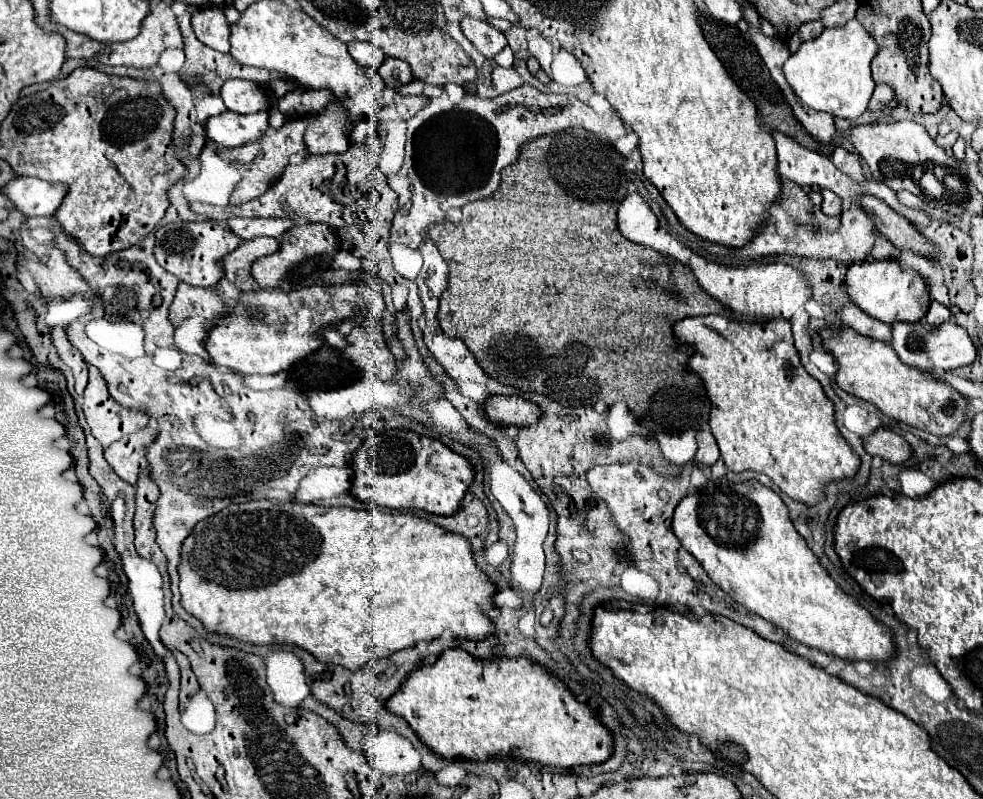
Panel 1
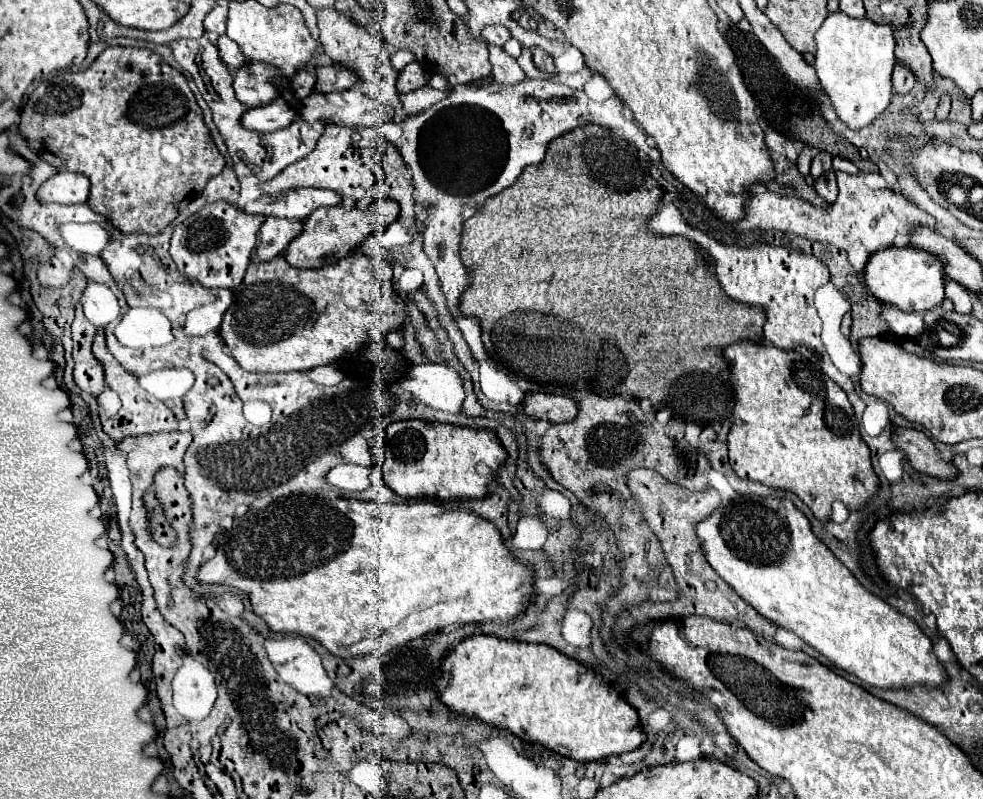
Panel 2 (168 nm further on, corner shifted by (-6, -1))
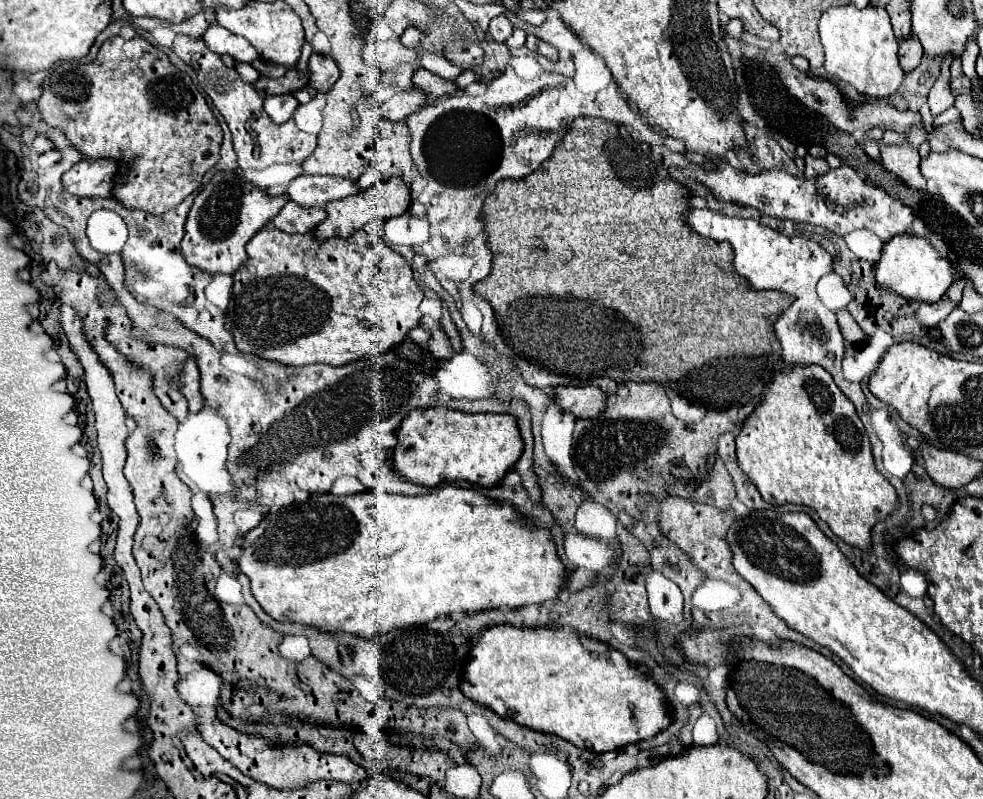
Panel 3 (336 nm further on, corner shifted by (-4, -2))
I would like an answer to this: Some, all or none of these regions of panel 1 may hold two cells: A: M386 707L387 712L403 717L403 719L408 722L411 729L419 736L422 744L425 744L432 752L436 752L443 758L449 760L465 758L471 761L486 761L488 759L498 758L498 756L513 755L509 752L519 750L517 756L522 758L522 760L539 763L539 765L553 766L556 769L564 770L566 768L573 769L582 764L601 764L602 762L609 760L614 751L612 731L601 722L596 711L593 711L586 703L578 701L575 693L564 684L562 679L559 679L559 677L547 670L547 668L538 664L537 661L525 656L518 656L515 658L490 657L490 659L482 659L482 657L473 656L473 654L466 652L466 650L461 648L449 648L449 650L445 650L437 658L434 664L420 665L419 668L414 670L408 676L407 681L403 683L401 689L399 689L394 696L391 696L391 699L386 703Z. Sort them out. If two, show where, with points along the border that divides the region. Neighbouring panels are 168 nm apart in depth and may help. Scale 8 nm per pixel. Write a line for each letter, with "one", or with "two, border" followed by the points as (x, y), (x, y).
A: one

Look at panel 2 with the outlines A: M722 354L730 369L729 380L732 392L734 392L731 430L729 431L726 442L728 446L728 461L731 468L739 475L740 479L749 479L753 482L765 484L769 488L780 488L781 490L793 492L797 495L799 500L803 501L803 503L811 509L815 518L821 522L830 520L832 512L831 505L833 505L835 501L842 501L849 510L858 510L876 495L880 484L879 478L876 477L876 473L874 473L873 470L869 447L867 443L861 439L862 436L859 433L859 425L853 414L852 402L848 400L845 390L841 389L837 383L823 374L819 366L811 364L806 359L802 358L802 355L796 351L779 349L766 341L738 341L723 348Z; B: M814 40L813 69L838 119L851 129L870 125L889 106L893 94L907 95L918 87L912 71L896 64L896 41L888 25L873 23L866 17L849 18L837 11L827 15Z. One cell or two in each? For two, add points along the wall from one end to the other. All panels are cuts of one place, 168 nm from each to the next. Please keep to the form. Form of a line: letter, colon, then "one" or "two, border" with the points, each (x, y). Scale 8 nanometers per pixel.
A: one
B: two, border (896, 64), (891, 71), (891, 90), (894, 93)

